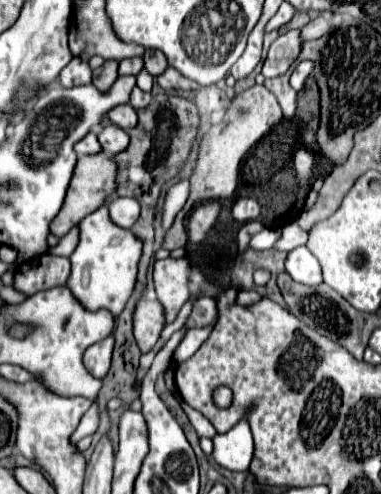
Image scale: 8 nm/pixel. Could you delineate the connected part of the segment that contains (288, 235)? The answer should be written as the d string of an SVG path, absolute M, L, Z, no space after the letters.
M294 221L294 223L290 223L290 225L286 225L286 227L282 229L282 237L280 237L280 241L274 245L274 249L288 253L290 249L296 249L296 247L300 247L300 245L306 245L306 241L308 241L308 233L306 233L304 229L300 229L298 223Z

